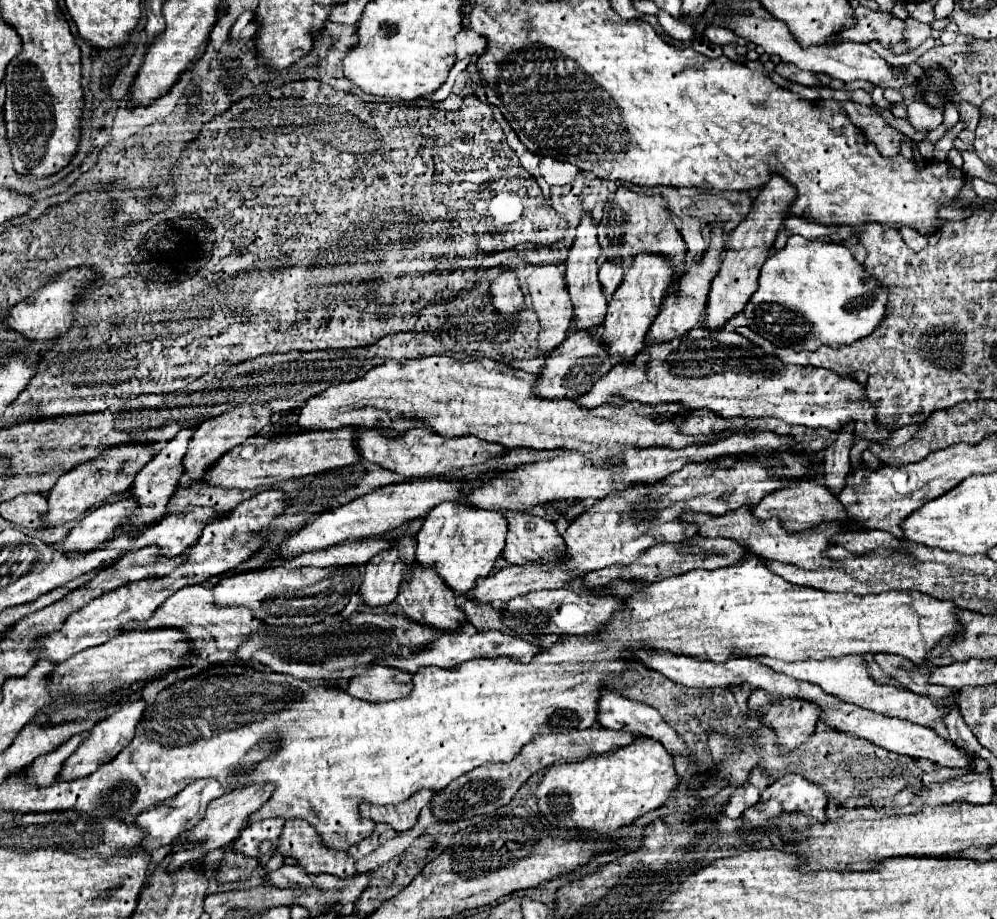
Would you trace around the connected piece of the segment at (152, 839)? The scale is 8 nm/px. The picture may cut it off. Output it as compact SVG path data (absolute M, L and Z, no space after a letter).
M201 779L201 781L195 781L191 783L189 787L185 787L183 791L179 791L173 799L167 799L147 811L143 811L139 817L137 817L137 825L147 829L147 837L143 839L143 847L147 851L153 851L155 847L161 847L161 845L171 845L173 841L177 841L183 833L191 831L203 817L205 817L205 809L207 805L225 795L225 787L221 787L215 779Z

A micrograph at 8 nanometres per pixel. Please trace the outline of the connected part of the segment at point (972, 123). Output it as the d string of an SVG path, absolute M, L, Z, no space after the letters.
M961 101L961 103L959 103L959 115L961 115L961 119L965 121L965 129L975 131L975 127L977 127L977 123L979 123L979 119L981 119L979 109L977 109L975 105L967 103L967 101Z

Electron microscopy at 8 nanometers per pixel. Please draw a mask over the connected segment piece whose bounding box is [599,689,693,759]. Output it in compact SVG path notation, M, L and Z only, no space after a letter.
M603 691L605 695L599 699L599 723L607 729L619 729L619 731L627 731L627 733L635 733L639 737L651 737L659 743L663 743L663 747L671 753L671 755L679 755L679 757L685 757L689 759L693 755L693 751L679 739L677 731L673 727L669 727L663 717L649 705L643 705L643 703L637 703L637 701L631 701L627 697L621 697L617 691Z

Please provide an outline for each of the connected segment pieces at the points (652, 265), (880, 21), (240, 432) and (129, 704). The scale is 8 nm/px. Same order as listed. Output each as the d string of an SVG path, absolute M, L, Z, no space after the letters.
M637 255L633 265L627 269L619 289L615 291L613 299L607 305L607 317L603 321L603 335L601 341L607 347L609 357L619 355L621 363L633 363L635 355L645 349L645 339L651 323L661 311L663 299L673 279L673 267L669 259L661 255Z
M861 5L857 7L855 17L857 25L839 33L841 41L843 39L851 43L879 41L885 49L891 49L893 53L907 53L907 45L903 43L903 31L905 31L903 19L897 19L891 13L871 11Z
M237 405L237 407L233 407L233 411L201 423L195 429L193 439L189 443L189 451L185 453L185 463L181 463L185 467L185 473L189 475L191 481L195 481L195 483L201 481L207 467L213 467L221 459L221 455L225 455L233 447L241 445L247 437L257 435L269 423L271 423L271 411L261 405Z
M139 697L139 699L127 699L119 705L119 709L109 715L107 719L99 721L91 731L89 731L89 739L85 739L85 743L81 743L81 747L65 761L63 765L63 771L59 775L61 781L73 781L73 779L81 779L81 777L87 777L91 775L93 771L97 771L101 767L101 763L107 763L111 761L123 747L127 747L135 735L135 727L141 719L141 713L145 709L145 701Z

